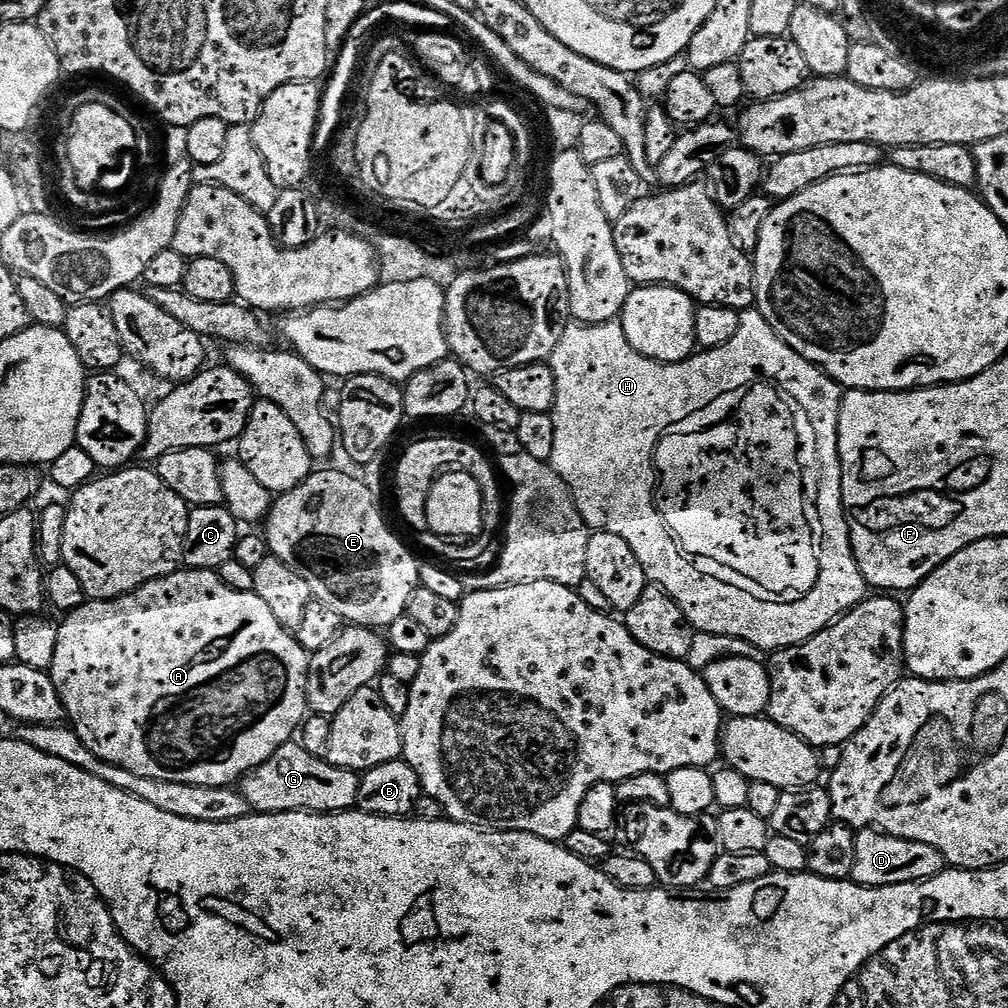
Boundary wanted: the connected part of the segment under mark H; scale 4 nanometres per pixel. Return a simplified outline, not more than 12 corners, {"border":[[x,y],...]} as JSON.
{"border":[[760,311],[552,351],[552,467],[696,632],[771,654],[870,586],[841,385]]}

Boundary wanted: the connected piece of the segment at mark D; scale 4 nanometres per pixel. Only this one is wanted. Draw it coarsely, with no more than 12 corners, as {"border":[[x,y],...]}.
{"border":[[856,832],[851,879],[918,884],[945,871],[926,842]]}

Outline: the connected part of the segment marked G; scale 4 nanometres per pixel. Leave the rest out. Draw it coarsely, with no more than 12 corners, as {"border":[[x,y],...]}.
{"border":[[283,744],[239,781],[249,809],[346,812],[360,776]]}

